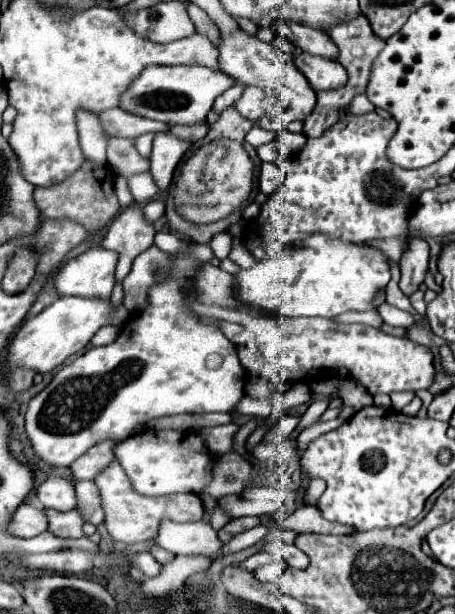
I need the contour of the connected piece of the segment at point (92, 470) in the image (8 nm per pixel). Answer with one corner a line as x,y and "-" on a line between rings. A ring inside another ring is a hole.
109,439
109,441
103,441
95,447
91,447
83,457
79,457
73,465
71,465
71,473
77,481
85,481
85,479
93,479
103,467
107,467
111,463
111,459
115,457
113,455
113,449
115,449
115,443
121,443
123,439

